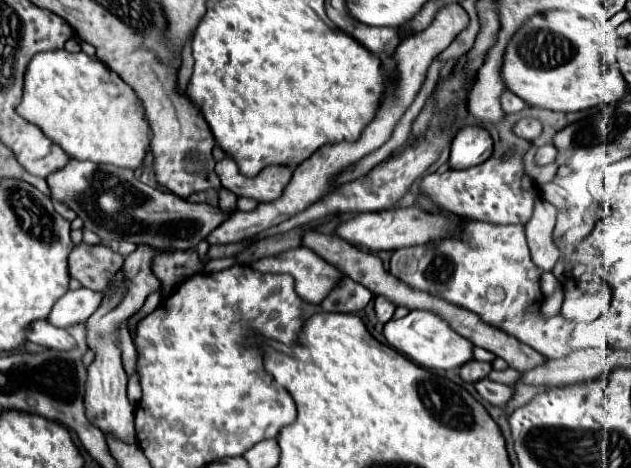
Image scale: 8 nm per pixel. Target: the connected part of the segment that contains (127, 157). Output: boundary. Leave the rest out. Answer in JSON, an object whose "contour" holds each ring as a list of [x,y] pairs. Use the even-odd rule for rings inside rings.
{"contour":[[[61,48],[39,52],[31,58],[25,70],[23,98],[17,106],[17,114],[39,126],[43,134],[51,138],[57,146],[61,146],[69,156],[135,170],[143,162],[143,156],[149,148],[149,122],[143,118],[145,110],[139,104],[141,102],[137,102],[135,90],[129,84],[125,84],[97,56],[89,58],[85,52],[71,54],[65,48]]]}

